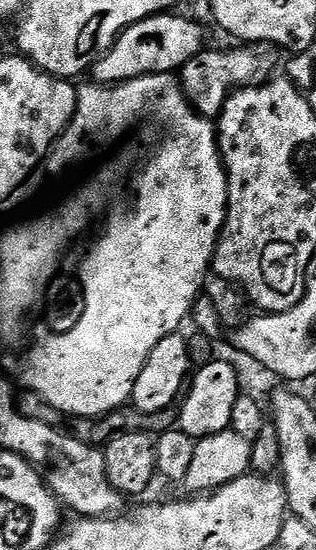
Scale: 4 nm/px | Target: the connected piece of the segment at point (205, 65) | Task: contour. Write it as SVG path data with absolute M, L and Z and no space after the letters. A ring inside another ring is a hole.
M233 46L237 48L217 48L214 52L203 50L195 58L191 58L182 68L179 69L179 83L185 92L185 97L198 116L206 118L216 118L221 115L221 108L225 104L225 99L236 92L239 88L256 86L270 79L273 67L277 64L278 53L272 47L265 46Z

